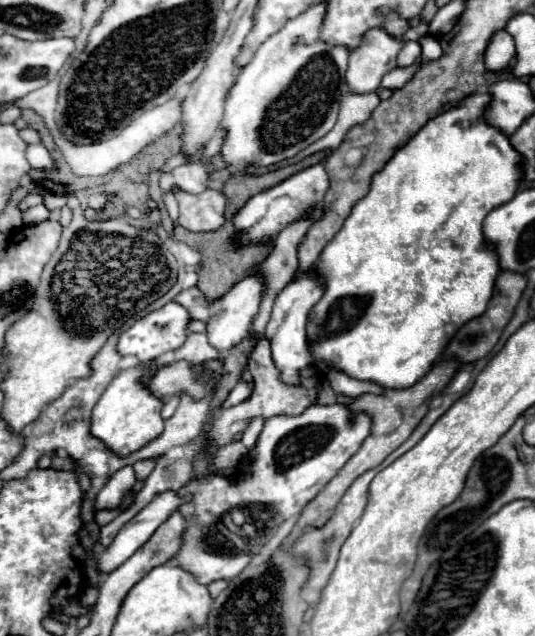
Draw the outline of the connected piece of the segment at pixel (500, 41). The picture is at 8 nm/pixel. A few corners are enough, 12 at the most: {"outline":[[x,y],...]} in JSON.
{"outline":[[499,30],[487,44],[485,68],[511,68],[515,40]]}

